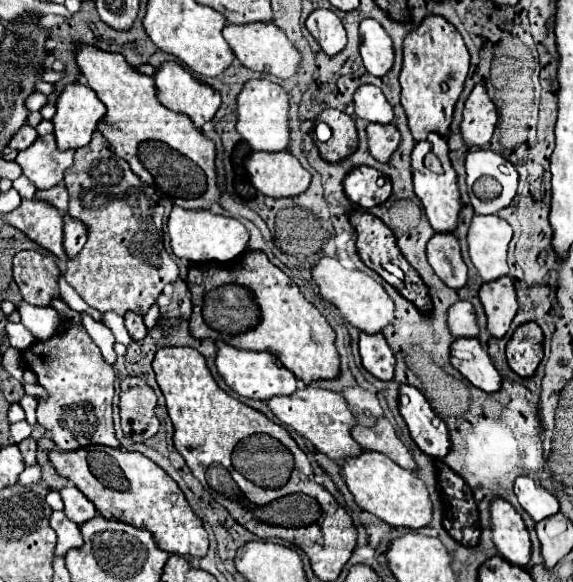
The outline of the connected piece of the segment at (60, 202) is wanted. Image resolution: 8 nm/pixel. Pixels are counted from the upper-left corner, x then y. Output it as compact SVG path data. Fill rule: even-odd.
M60 183L60 185L52 187L52 189L46 189L46 191L36 191L36 199L56 207L62 215L68 213L68 193L66 193L64 183Z

